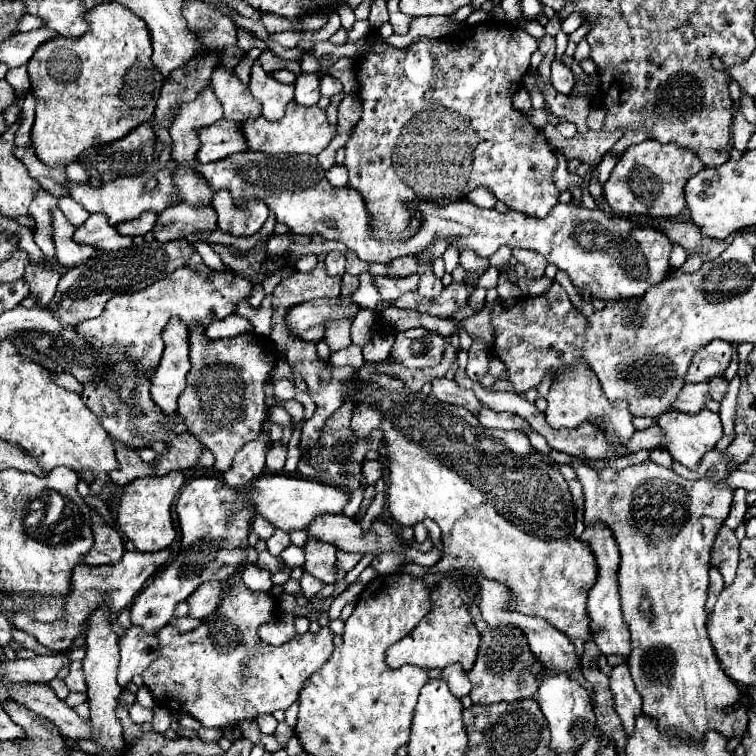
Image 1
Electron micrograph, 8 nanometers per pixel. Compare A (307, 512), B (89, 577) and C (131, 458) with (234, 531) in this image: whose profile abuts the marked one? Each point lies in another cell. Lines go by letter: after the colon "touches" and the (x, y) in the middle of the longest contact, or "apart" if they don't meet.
A: touches (249, 502)
B: touches (145, 586)
C: apart

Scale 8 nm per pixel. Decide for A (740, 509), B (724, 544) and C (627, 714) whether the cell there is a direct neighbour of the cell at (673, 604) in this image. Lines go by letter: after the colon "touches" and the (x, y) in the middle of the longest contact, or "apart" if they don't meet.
A: touches (729, 508)
B: touches (713, 544)
C: touches (635, 685)

